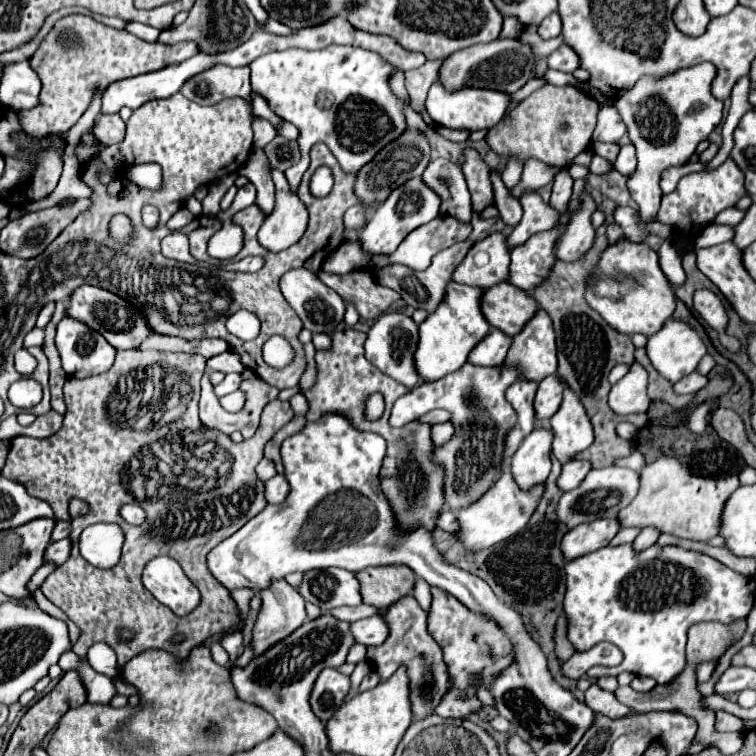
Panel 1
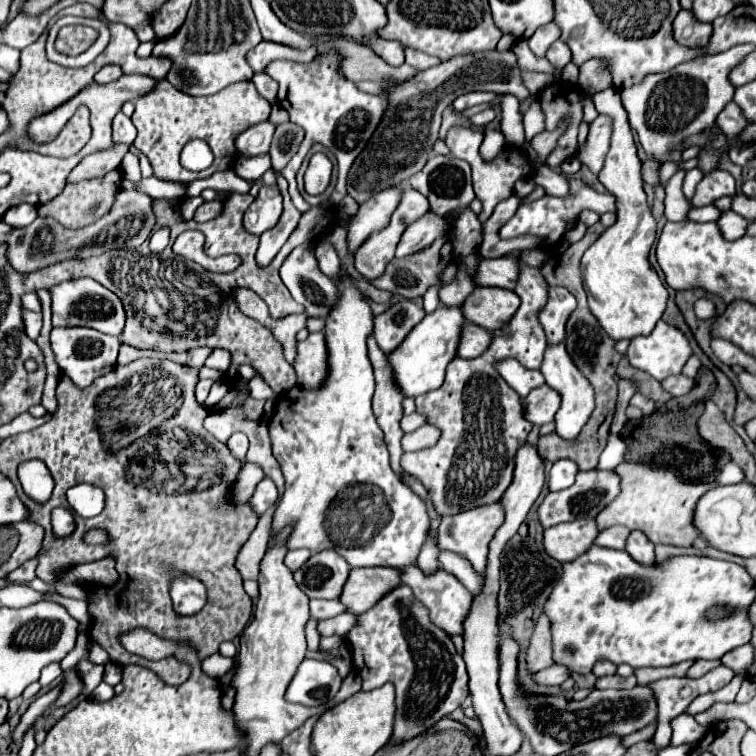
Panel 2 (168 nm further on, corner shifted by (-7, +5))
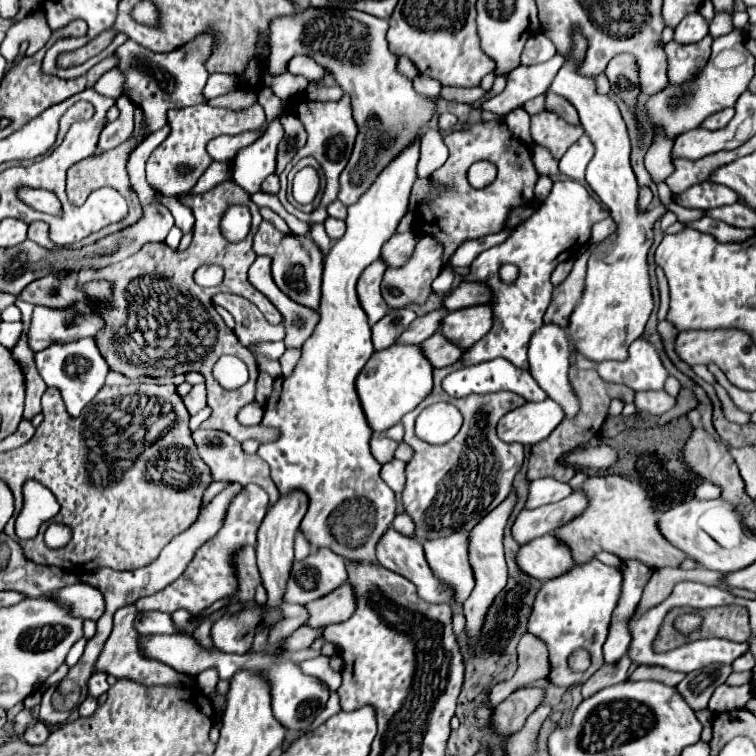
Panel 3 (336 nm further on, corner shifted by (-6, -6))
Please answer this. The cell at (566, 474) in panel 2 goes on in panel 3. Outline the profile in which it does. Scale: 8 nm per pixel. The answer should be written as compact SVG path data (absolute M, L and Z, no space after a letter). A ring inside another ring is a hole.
M538 478L534 482L530 482L530 490L528 490L528 500L526 500L526 508L540 508L544 504L552 504L552 502L560 502L562 498L570 496L572 488L564 482L558 482L554 478Z

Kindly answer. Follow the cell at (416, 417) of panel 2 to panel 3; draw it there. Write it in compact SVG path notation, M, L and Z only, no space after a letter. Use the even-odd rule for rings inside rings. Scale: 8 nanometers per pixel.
M374 434L374 436L370 438L370 450L372 450L372 456L378 458L380 464L388 464L388 462L394 458L396 446L398 446L398 444L396 444L394 440L386 438L386 436L380 438L378 434Z

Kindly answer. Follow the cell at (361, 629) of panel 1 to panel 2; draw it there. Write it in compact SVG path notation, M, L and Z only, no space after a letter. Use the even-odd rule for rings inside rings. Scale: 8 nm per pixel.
M343 613L343 615L331 617L327 621L321 621L319 623L319 633L321 635L339 635L339 637L345 637L357 625L357 621L359 621L357 615Z

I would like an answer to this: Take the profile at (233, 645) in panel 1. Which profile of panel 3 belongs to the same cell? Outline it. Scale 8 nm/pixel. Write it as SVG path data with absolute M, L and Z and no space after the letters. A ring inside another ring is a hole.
M206 670L196 676L196 686L204 696L212 696L216 690L216 684L218 684L218 674L214 670Z

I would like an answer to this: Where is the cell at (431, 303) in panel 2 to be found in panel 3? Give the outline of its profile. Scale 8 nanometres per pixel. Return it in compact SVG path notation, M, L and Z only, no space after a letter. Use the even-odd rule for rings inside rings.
M446 266L446 268L440 272L440 276L434 280L434 284L432 284L434 292L446 296L446 294L452 290L452 280L454 280L454 272L450 270L450 266Z

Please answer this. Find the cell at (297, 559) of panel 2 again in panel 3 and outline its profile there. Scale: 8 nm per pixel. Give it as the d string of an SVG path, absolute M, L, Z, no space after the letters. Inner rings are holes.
M298 530L298 532L296 532L296 538L294 538L294 556L296 556L298 560L304 560L306 554L310 554L310 542L308 542L308 540L302 536L302 532Z

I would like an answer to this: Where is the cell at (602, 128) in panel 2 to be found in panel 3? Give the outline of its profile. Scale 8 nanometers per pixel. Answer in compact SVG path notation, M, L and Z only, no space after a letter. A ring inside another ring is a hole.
M582 136L576 144L572 144L566 150L562 160L558 160L558 170L560 170L560 174L566 174L568 178L582 182L586 166L592 156L594 156L594 146L590 144L590 138Z

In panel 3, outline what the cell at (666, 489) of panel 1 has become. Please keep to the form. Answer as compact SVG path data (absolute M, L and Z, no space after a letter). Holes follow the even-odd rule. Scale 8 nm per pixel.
M590 476L580 486L580 490L584 490L590 500L586 512L556 532L558 538L568 544L576 564L590 562L602 550L616 554L620 560L638 560L642 564L648 564L652 570L664 566L680 566L680 562L686 558L682 550L674 548L660 534L656 526L658 514L640 484L630 482L624 476Z

